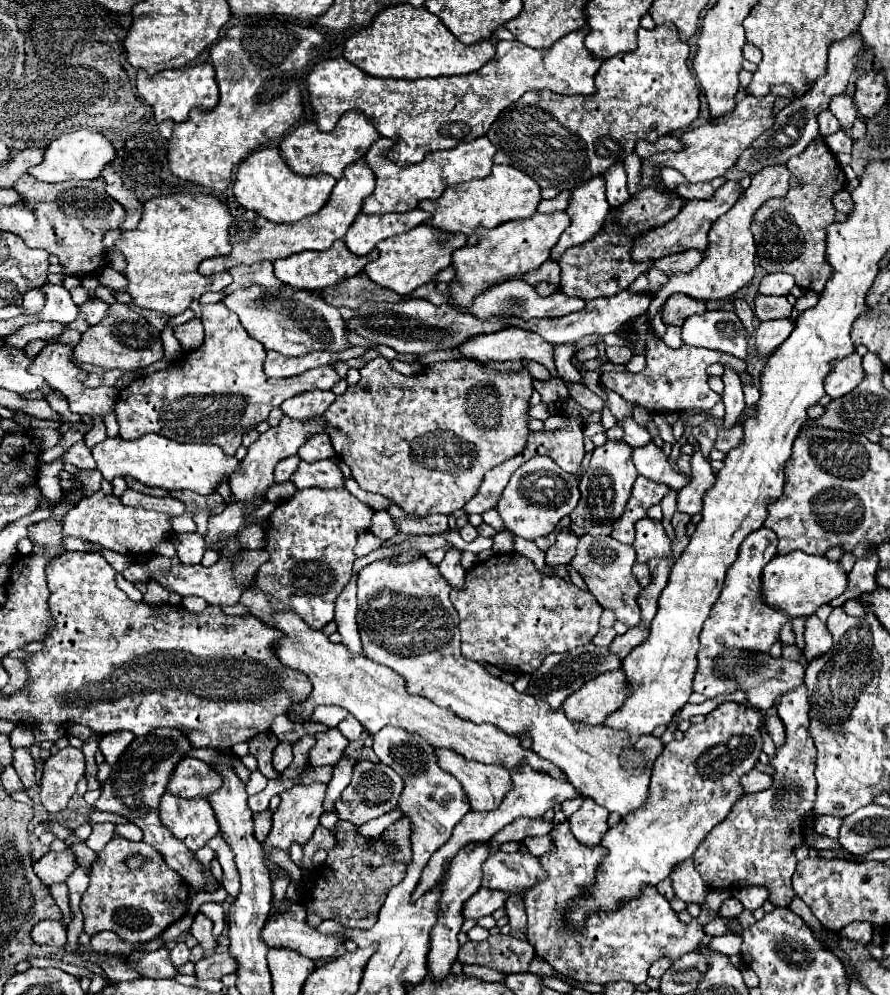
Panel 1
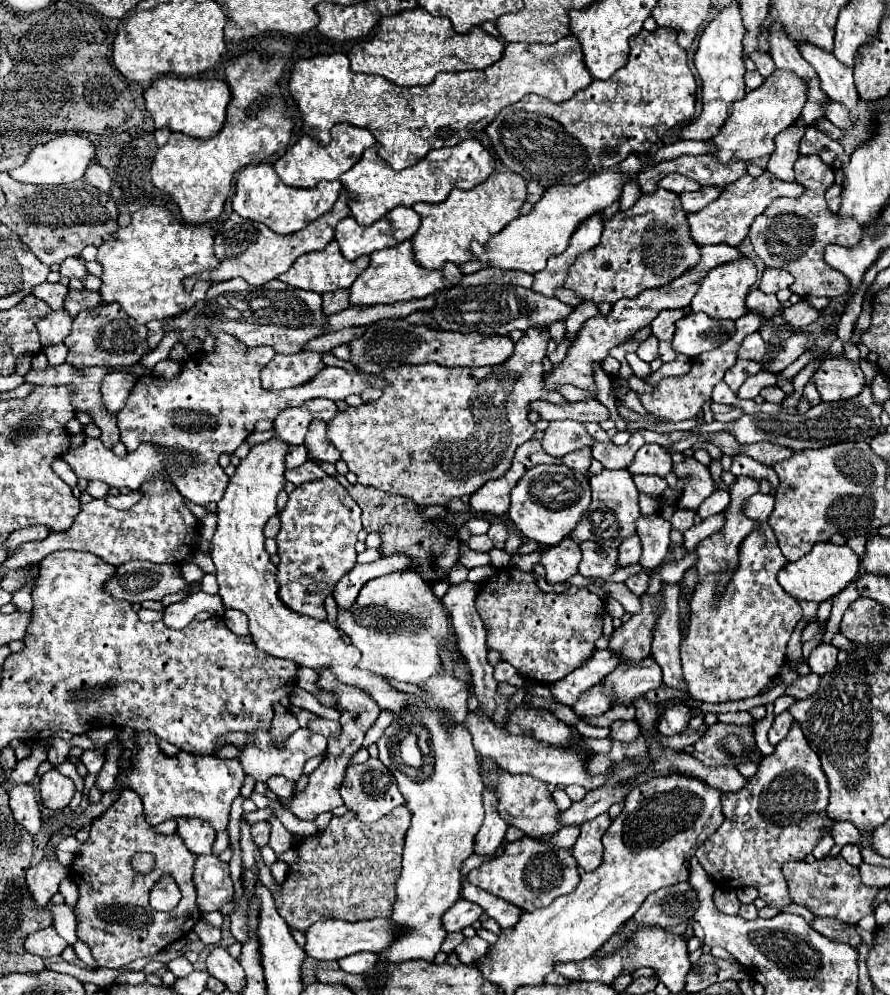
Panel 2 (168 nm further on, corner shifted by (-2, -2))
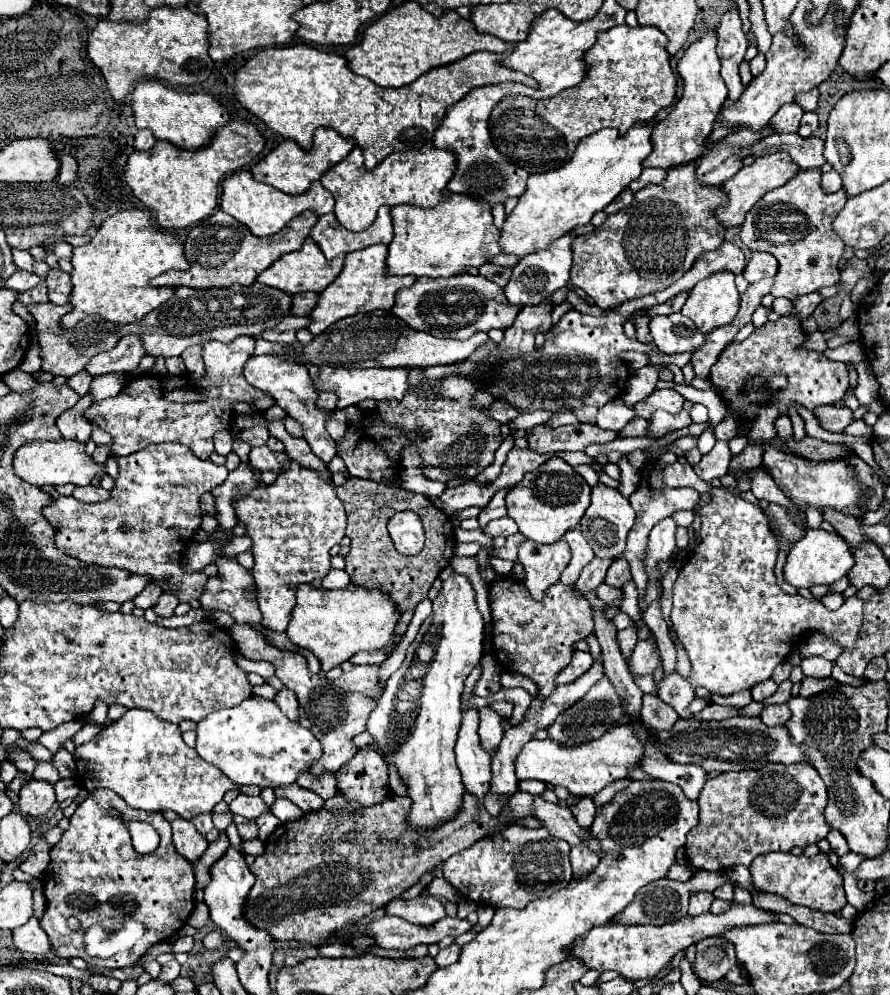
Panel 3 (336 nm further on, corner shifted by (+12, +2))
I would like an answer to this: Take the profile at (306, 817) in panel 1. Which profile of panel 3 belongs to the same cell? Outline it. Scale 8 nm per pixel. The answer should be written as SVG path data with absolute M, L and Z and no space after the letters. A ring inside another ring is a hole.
M235 623L229 633L233 635L239 653L247 659L263 659L275 665L275 675L285 683L287 689L291 689L297 695L299 707L301 707L301 725L311 729L313 735L321 741L323 753L317 761L309 765L311 775L323 775L323 773L335 773L339 771L349 759L355 755L357 747L351 745L351 739L365 731L369 713L375 709L377 701L371 697L371 693L379 691L377 685L377 671L379 665L355 665L351 671L341 673L339 679L329 681L321 675L311 675L307 669L307 659L297 651L281 651L267 643L267 639L255 631L253 627L245 627Z

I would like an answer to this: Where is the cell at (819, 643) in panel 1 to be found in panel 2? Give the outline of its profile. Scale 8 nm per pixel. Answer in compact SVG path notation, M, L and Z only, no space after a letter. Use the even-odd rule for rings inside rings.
M817 645L811 651L811 657L809 657L807 663L809 663L813 673L827 675L837 667L837 655L839 655L837 647L833 647L833 645Z

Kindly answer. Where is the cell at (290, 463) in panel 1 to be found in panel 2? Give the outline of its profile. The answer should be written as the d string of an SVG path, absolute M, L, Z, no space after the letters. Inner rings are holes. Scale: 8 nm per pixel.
M291 445L289 447L289 451L287 451L287 457L285 457L285 467L287 469L295 469L295 467L299 467L301 463L305 463L307 461L307 449L305 449L305 445Z

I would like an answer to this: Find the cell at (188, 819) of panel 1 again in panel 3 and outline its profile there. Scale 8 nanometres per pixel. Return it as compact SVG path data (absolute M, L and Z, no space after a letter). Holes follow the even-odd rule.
M173 819L171 821L173 827L173 845L177 849L177 853L181 853L187 861L195 861L203 855L203 851L207 849L207 839L195 829L195 825L187 819Z

